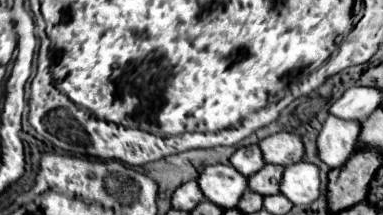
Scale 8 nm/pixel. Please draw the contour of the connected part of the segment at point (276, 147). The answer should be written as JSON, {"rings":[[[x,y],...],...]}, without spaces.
{"rings":[[[295,132],[271,134],[269,138],[259,142],[259,148],[261,148],[263,160],[267,164],[279,164],[279,166],[289,166],[289,164],[301,162],[303,154],[305,154],[303,140]]]}

